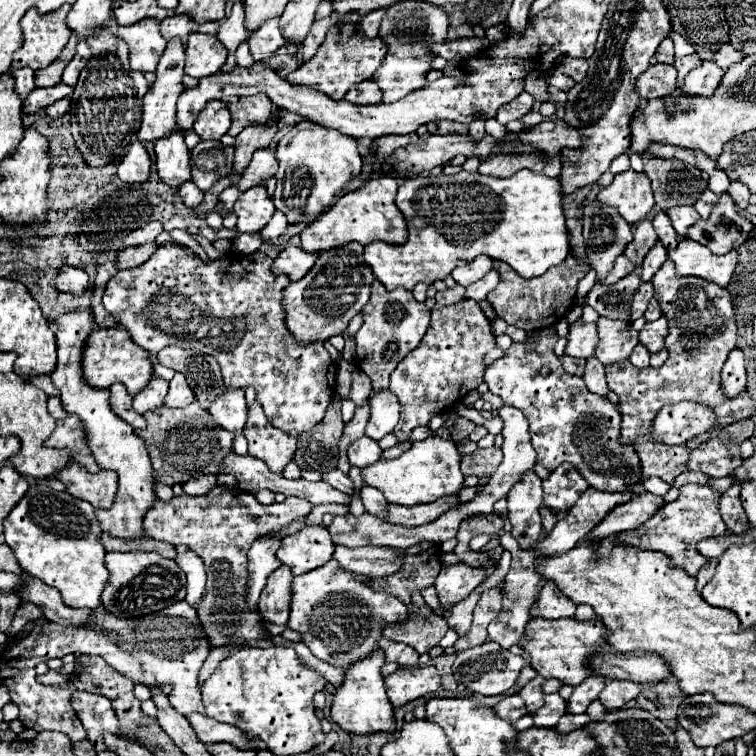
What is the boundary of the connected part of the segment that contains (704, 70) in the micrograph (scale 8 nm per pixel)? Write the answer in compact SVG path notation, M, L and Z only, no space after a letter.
M702 62L702 66L694 68L686 80L684 80L684 90L688 94L696 94L696 96L712 96L714 90L720 86L724 78L724 70L720 66L716 66L714 62Z

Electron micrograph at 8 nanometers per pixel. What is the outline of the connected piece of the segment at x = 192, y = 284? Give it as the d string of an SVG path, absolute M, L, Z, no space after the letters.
M162 244L140 268L118 270L108 280L102 302L106 312L112 314L116 322L128 330L130 338L150 354L158 354L166 346L180 346L216 356L230 390L254 386L256 402L264 408L268 420L276 428L298 436L324 418L336 386L336 364L330 360L324 340L314 340L312 344L296 342L286 326L282 306L282 292L290 284L290 278L286 274L272 274L270 266L272 258L260 250L246 256L228 254L206 262L196 254L188 254L182 244Z

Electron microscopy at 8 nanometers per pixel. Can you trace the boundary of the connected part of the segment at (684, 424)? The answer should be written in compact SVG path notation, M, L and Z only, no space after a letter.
M682 400L678 404L666 404L656 414L650 436L654 442L682 445L696 436L712 432L716 426L716 414L710 406Z

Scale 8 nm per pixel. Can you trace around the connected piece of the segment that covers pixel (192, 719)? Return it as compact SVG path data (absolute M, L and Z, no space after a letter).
M192 714L188 716L188 722L196 730L196 736L208 746L228 742L236 748L250 748L256 740L256 738L248 738L248 734L244 734L240 728L224 722L216 722L214 718L208 718L204 714Z

